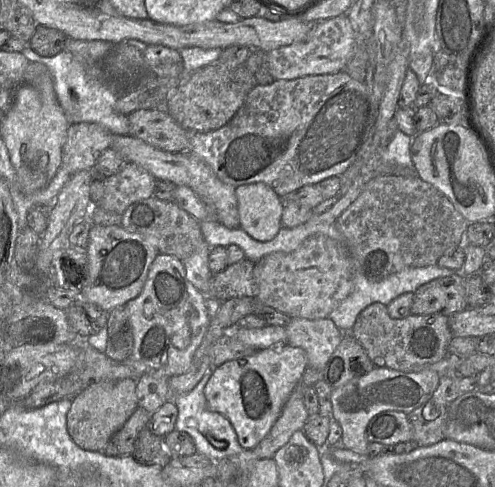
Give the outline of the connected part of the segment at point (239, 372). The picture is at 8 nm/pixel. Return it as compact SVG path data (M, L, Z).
M287 344L255 351L251 355L227 361L212 371L205 385L207 407L223 415L231 423L239 444L244 449L253 449L269 434L292 392L301 383L306 367L306 352L302 348Z

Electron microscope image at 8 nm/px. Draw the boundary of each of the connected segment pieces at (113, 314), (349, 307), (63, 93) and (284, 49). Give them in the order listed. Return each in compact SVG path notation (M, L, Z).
M126 306L107 313L107 346L104 354L116 362L130 363L133 350L133 333Z
M437 264L426 267L407 267L397 273L391 274L381 281L373 281L367 278L362 271L355 271L353 266L353 290L352 292L339 304L339 306L332 311L329 318L335 326L342 332L349 332L352 330L357 316L369 305L374 303L381 303L386 306L396 297L404 293L415 293L415 291L422 285L441 277L451 275L464 275L462 268L460 270L452 270L448 268L439 267Z
M27 45L21 52L29 62L43 64L49 71L65 116L70 124L81 122L95 123L114 135L129 135L130 125L128 116L115 111L118 96L125 91L110 89L105 83L88 74L86 67L79 62L70 52L62 50L56 56L47 58L39 56Z
M347 14L314 23L307 36L297 43L281 46L267 54L267 67L274 80L293 80L310 75L333 74L345 69L354 47L354 32Z

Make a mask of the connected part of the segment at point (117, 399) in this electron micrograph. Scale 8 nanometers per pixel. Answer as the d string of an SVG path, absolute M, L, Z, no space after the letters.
M134 379L92 383L71 400L66 416L67 431L81 449L103 452L110 439L139 407L137 400Z

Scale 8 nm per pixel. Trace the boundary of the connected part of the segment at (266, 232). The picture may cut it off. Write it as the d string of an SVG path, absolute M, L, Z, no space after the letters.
M261 182L239 186L236 198L240 228L257 241L272 240L282 227L282 198Z

